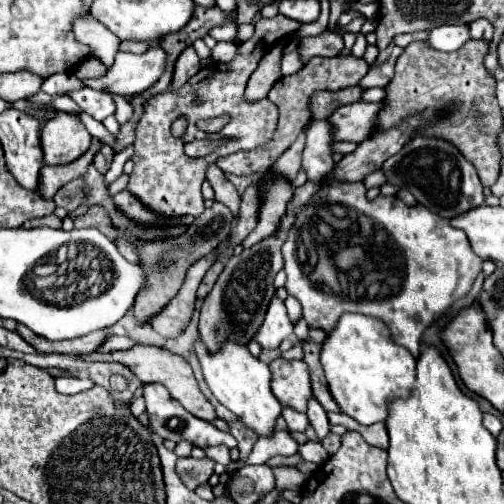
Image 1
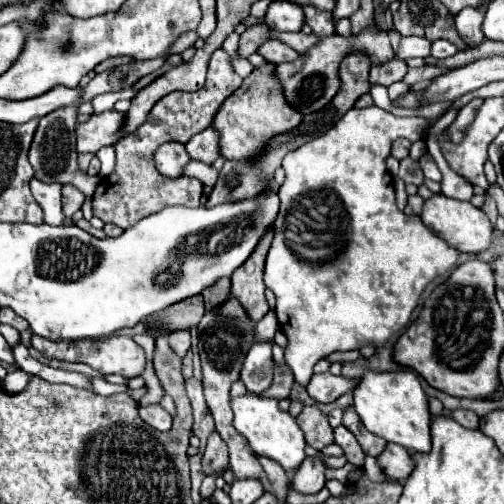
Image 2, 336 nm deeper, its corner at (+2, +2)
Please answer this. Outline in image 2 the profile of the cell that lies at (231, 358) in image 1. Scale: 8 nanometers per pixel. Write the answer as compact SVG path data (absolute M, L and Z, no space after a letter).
M244 394L230 402L232 402L232 410L234 410L234 428L248 440L248 444L256 456L266 456L266 458L278 462L286 472L296 470L304 462L304 458L306 458L304 432L300 430L300 426L288 412L282 412L278 408L278 400Z

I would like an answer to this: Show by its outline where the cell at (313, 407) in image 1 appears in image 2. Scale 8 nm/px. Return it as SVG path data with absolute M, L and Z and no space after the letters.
M306 458L292 478L292 488L300 494L316 494L324 488L324 464L314 458Z

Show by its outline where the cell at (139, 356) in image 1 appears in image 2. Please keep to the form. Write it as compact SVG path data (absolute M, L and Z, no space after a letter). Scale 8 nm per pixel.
M36 334L32 336L32 346L42 352L48 358L58 358L58 360L68 360L68 362L84 362L98 370L100 374L120 374L124 378L134 378L140 376L144 370L144 350L128 336L110 336L110 338L94 338L94 340L78 340L78 342L50 342L46 338L38 338Z

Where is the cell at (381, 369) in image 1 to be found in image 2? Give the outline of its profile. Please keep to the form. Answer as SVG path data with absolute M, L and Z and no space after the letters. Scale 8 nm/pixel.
M412 370L398 372L366 372L354 390L354 408L368 432L386 438L386 442L400 444L412 452L430 452L430 424L428 396L424 394L418 376Z

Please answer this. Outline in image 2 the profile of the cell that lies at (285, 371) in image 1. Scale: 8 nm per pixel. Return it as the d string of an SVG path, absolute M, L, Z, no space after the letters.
M324 372L324 374L314 374L306 390L316 402L328 404L340 398L342 394L352 392L354 386L358 386L358 378L344 378L344 376L334 376L330 372Z

